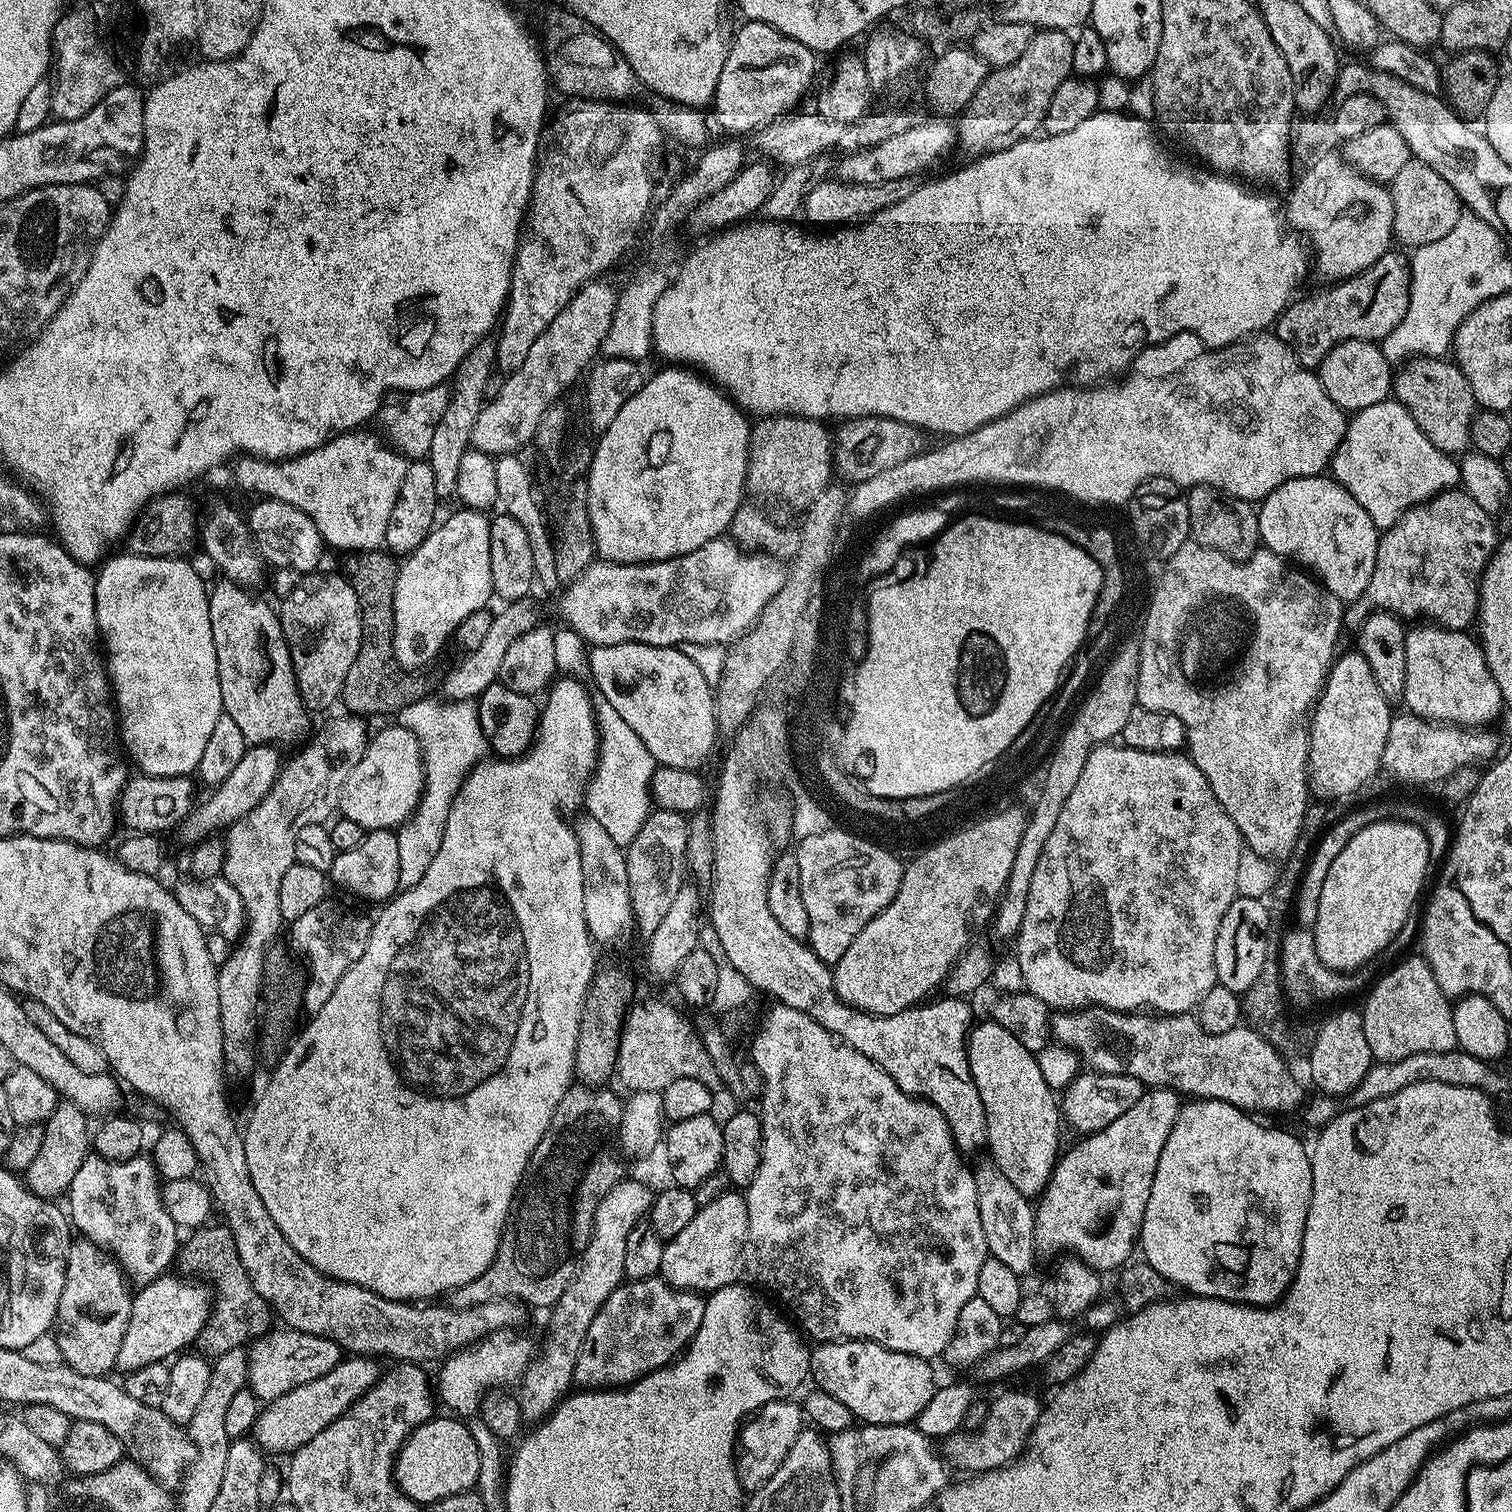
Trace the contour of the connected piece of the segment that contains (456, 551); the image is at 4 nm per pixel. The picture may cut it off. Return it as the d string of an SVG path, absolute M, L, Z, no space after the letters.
M461 507L459 511L445 520L443 517L424 539L422 546L408 553L396 573L392 607L392 654L396 663L405 670L427 669L424 667L439 654L444 643L453 639L462 618L474 614L479 608L488 608L488 599L493 599L490 582L490 519L483 511L475 508Z

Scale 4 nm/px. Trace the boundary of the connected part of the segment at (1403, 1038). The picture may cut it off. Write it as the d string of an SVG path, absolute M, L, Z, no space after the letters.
M1420 954L1403 960L1389 967L1389 972L1372 989L1367 989L1368 1001L1362 1007L1366 1042L1370 1042L1372 1059L1376 1062L1394 1062L1409 1054L1457 1048L1452 1004L1438 986L1430 966Z

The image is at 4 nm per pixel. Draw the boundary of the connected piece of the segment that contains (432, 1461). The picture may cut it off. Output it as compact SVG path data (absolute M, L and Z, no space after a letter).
M448 1414L443 1415L437 1415L422 1426L415 1428L408 1435L408 1439L405 1440L400 1448L400 1452L396 1456L396 1471L394 1473L396 1484L401 1492L405 1492L418 1506L427 1506L438 1502L442 1498L450 1498L450 1494L470 1492L477 1487L479 1452L478 1445L474 1442L472 1429L463 1419L453 1418Z

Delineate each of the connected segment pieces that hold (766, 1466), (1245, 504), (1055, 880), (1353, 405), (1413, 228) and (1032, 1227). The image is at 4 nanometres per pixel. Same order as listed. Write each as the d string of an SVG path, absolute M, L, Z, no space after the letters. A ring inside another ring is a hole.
M795 1399L771 1400L766 1406L762 1406L755 1414L743 1421L738 1437L738 1451L736 1453L736 1473L740 1479L740 1485L745 1490L761 1488L766 1482L770 1482L771 1476L778 1471L778 1466L786 1458L794 1438L805 1431L806 1417L799 1403Z
M1196 485L1186 495L1187 508L1190 510L1189 537L1193 543L1218 550L1235 562L1246 561L1256 552L1260 546L1257 509L1249 501L1234 499L1207 485Z
M1116 742L1101 744L1092 751L1090 758L1086 758L1086 766L1082 766L1082 774L1078 774L1078 782L1070 798L1066 798L1066 806L1062 806L1062 814L1058 814L1058 822L1054 822L1050 838L1046 838L1042 858L1038 858L1038 866L1034 866L1034 878L1030 878L1026 918L1022 918L1020 933L1014 941L1016 964L1024 979L1023 987L1052 1010L1083 1010L1095 1006L1115 1012L1155 1010L1164 1016L1191 1013L1202 998L1206 998L1206 990L1216 985L1214 942L1226 910L1230 910L1237 897L1241 853L1238 826L1234 826L1230 814L1222 810L1218 798L1214 798L1214 790L1210 790L1210 782L1206 782L1202 770L1198 770L1191 756L1180 752L1147 752Z
M1347 340L1336 344L1318 369L1324 393L1345 413L1355 414L1389 399L1394 388L1394 368L1384 356L1383 347L1370 340Z
M1409 159L1408 164L1402 166L1398 178L1394 178L1391 182L1390 191L1394 202L1392 234L1399 243L1401 240L1402 243L1409 244L1409 249L1415 250L1430 242L1438 242L1438 238L1446 238L1446 234L1450 234L1450 230L1454 230L1454 225L1462 215L1462 205L1458 194L1454 194L1454 186L1450 186L1450 182L1438 175L1430 164L1423 164L1418 159Z
M995 1166L976 1168L976 1193L978 1194L978 1218L982 1218L982 1234L986 1234L988 1255L1010 1266L1021 1278L1036 1264L1036 1214L1034 1204L1011 1184L1010 1178Z

